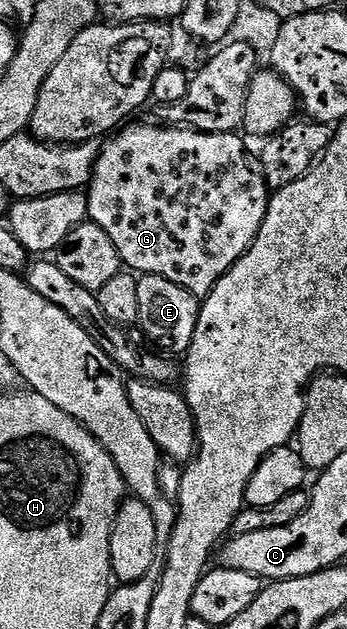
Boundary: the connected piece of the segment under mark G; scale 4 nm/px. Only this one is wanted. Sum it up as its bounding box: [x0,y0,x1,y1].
[87,124,271,298]

